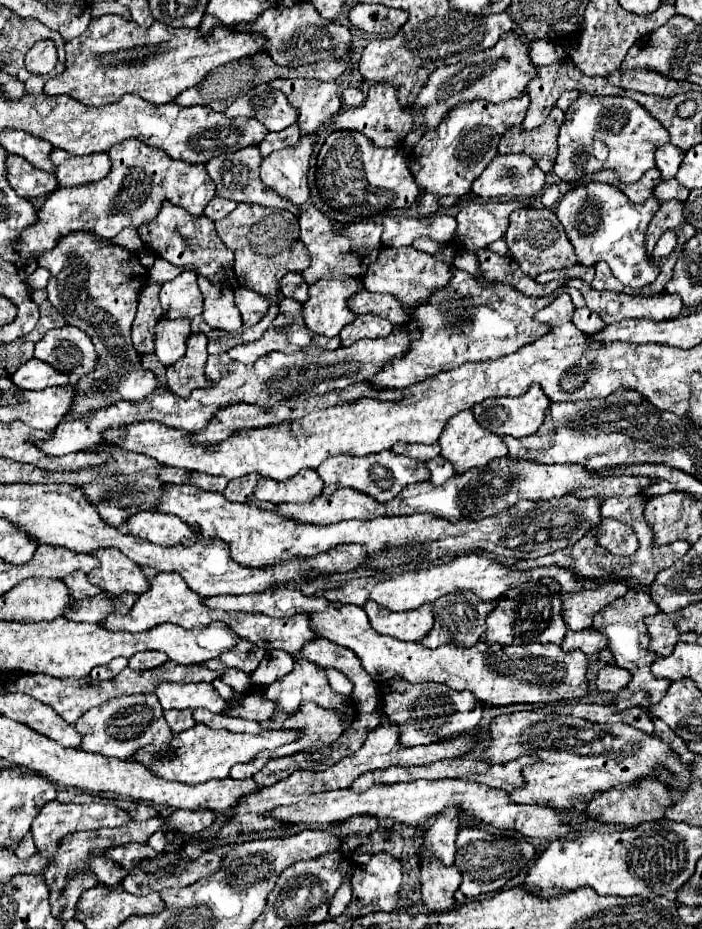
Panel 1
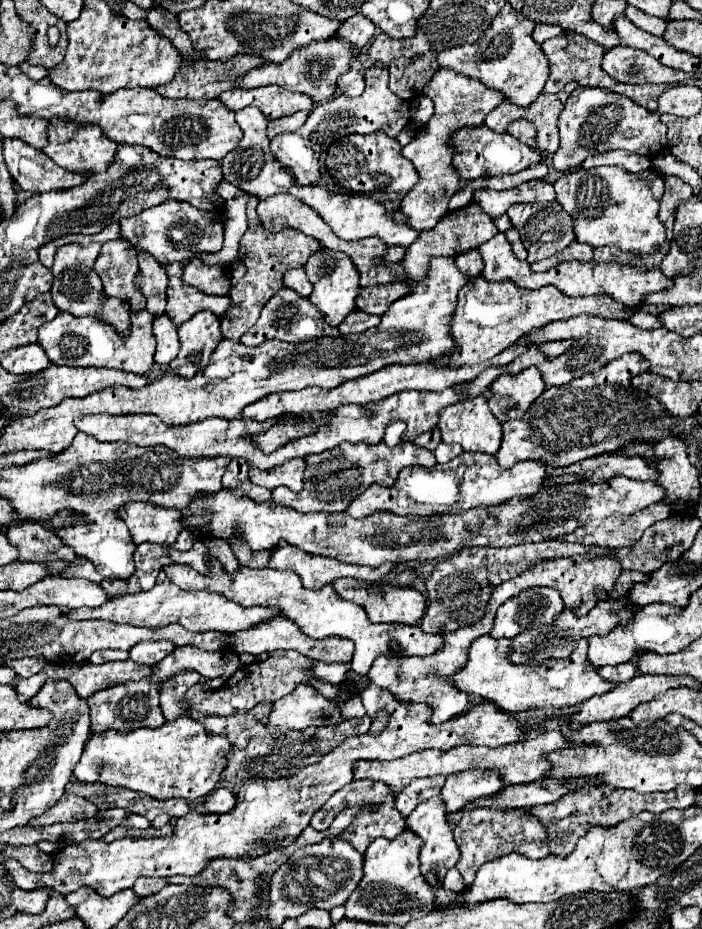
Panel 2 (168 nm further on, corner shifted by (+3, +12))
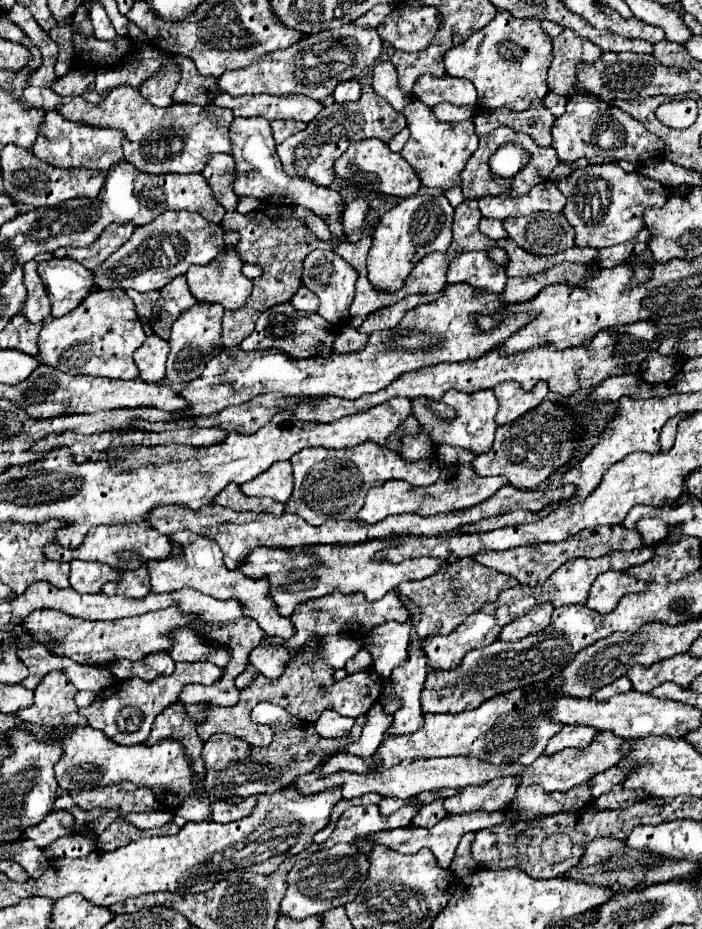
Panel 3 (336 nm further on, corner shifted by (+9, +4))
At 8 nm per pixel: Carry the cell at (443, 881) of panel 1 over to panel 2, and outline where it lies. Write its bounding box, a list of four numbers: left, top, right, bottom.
[406,796,460,886]

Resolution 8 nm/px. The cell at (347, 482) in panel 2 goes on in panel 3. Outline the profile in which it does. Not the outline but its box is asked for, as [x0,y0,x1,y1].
[284,444,440,526]

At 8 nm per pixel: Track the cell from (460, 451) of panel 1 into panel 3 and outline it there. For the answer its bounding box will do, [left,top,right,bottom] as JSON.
[412,390,498,454]

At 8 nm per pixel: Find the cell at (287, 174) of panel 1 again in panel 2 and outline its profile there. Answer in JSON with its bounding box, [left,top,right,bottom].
[270,68,410,186]

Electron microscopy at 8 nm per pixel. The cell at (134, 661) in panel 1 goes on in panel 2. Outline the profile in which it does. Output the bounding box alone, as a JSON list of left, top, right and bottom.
[128,640,176,666]

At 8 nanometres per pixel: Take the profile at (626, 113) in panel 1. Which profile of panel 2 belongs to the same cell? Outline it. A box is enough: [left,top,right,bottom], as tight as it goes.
[554,88,666,172]

